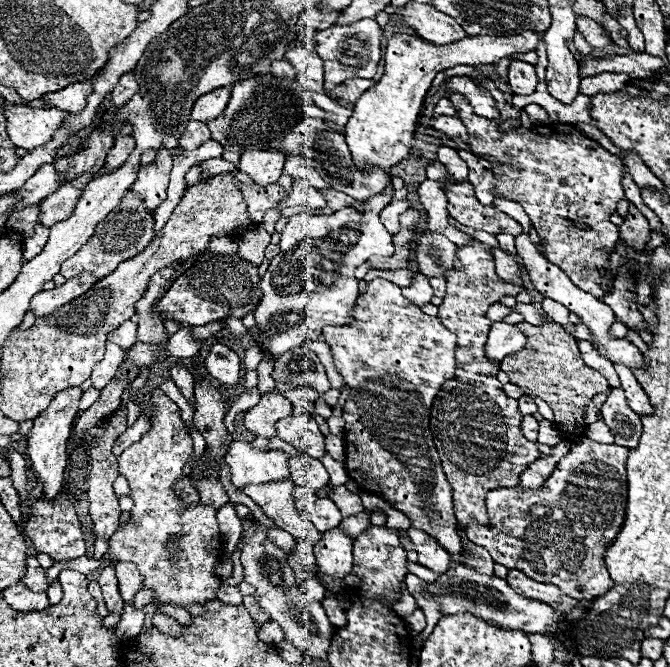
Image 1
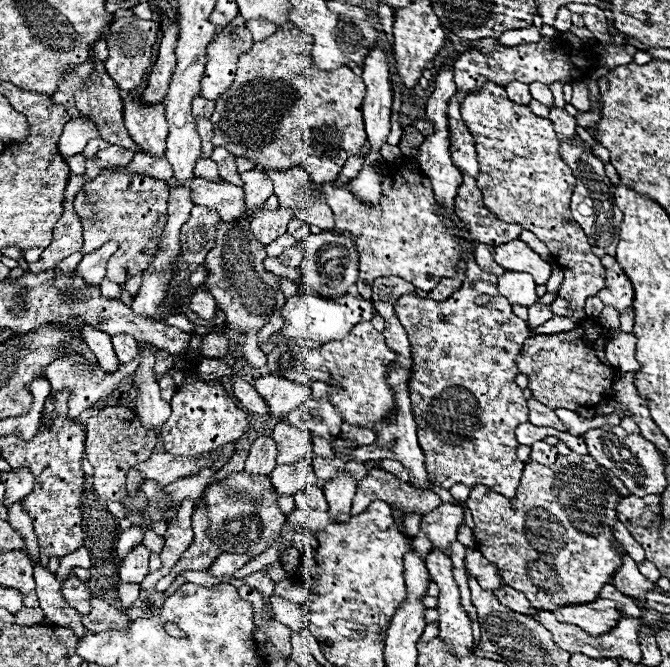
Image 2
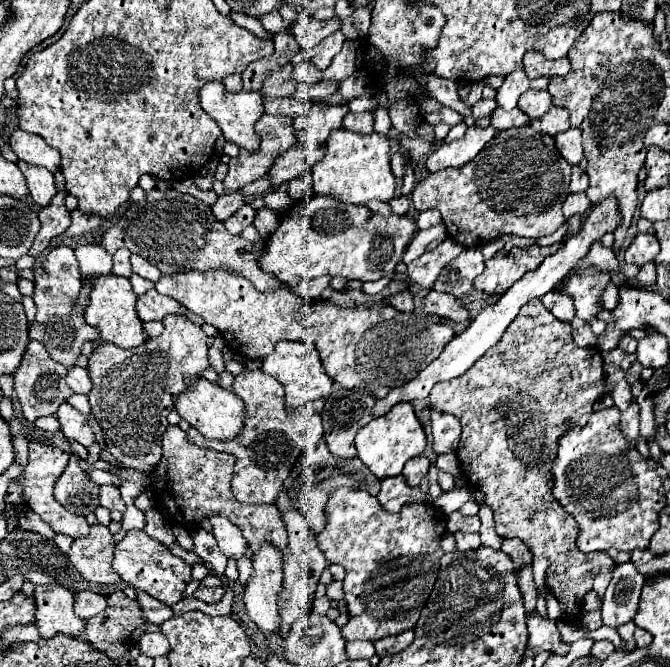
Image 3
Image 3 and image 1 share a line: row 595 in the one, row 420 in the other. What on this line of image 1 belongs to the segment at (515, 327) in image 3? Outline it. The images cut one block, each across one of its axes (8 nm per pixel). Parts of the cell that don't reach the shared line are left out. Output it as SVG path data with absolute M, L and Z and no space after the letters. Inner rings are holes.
M518 322L516 326L526 334L528 342L520 352L506 356L500 362L500 368L510 376L510 382L520 386L526 394L536 394L544 398L554 410L554 424L560 430L560 434L566 440L576 440L578 436L584 434L586 428L584 420L586 402L592 400L592 396L596 394L608 392L610 388L606 378L584 364L576 348L576 338L568 334L560 324L548 322L542 326L532 326L528 322Z

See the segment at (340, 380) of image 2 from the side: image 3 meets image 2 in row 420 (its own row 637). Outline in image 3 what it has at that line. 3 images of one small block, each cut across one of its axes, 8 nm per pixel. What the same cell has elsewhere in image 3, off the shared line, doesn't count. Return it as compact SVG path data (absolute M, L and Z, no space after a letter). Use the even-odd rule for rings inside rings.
M352 488L336 490L326 508L326 526L318 534L318 546L326 554L330 564L340 564L346 568L344 578L344 594L348 604L350 620L342 628L342 636L346 640L378 640L386 636L396 636L406 630L412 630L420 618L420 610L432 592L436 582L436 570L442 558L440 540L446 534L446 514L434 508L430 502L420 502L418 506L406 506L398 514L386 512L378 498Z

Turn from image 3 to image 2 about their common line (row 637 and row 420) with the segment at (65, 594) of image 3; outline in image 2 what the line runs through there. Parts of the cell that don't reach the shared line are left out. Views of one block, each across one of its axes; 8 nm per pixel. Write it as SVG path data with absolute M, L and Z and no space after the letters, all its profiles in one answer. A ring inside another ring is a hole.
M72 356L72 358L68 358L68 360L56 360L56 362L52 362L52 366L48 366L48 372L46 372L46 378L48 378L52 390L50 390L50 396L46 398L46 406L44 406L44 412L42 412L44 424L46 424L46 426L52 424L52 412L54 412L52 394L62 392L62 390L68 390L68 392L70 392L70 396L68 396L68 404L70 404L68 418L70 418L70 420L80 420L82 414L84 414L86 410L90 410L96 402L108 398L108 396L116 390L116 386L120 384L120 380L122 380L124 376L134 374L134 370L136 370L136 366L139 364L139 360L139 356L136 356L132 362L122 364L122 366L120 366L116 372L112 372L112 374L106 374L106 372L102 372L100 368L94 370L92 364L90 364L84 356Z

